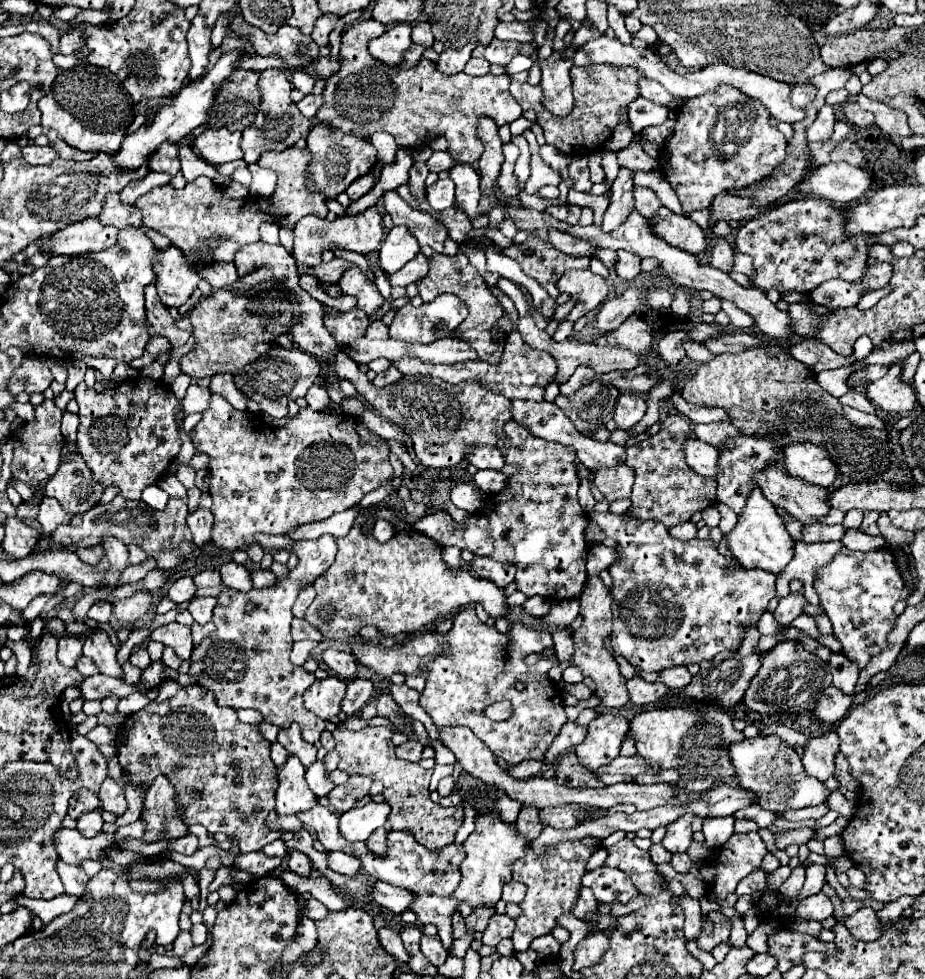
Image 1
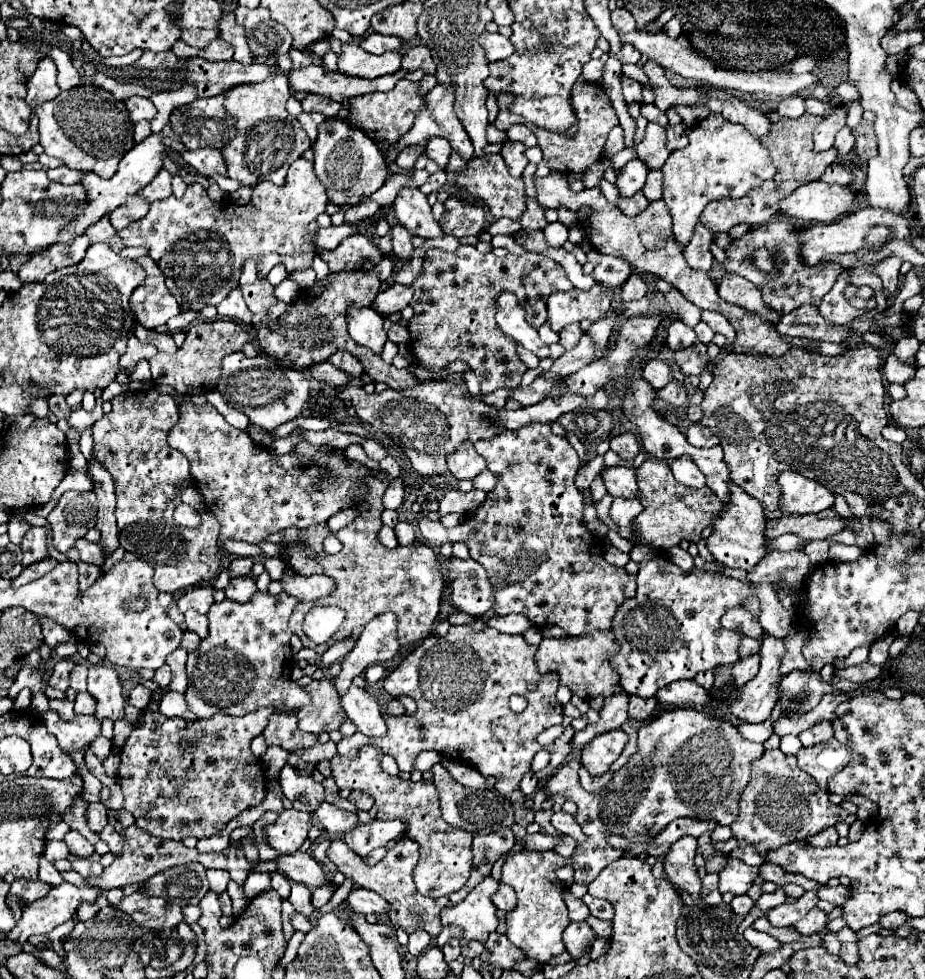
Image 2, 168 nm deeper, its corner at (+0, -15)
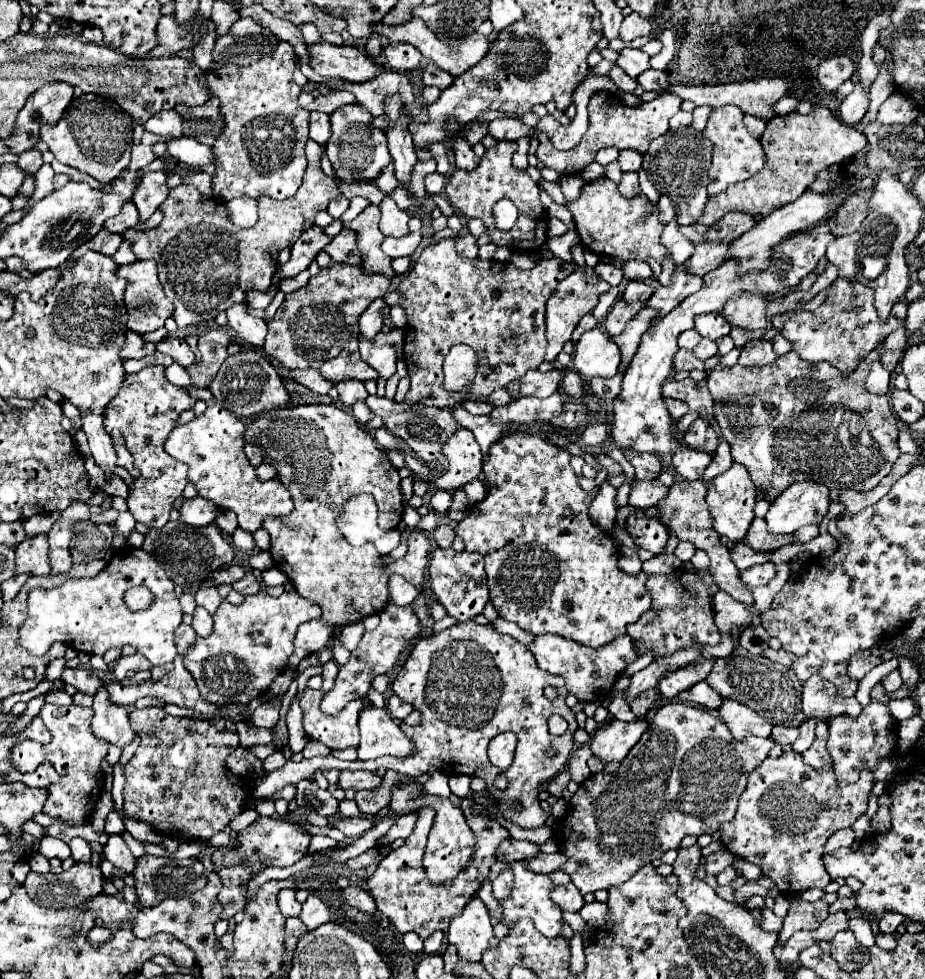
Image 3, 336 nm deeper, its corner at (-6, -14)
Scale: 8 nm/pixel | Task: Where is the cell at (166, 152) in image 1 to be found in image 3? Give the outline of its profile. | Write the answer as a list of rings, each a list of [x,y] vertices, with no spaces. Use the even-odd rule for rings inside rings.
[[[147,172],[141,178],[139,188],[133,194],[133,202],[139,210],[141,222],[145,222],[163,200],[167,200],[169,188],[167,188],[167,174],[165,172]]]

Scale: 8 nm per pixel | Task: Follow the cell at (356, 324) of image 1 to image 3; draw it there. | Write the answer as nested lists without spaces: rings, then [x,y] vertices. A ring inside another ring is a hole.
[[[351,378],[351,382],[337,382],[335,388],[339,390],[339,400],[345,406],[355,404],[357,400],[365,400],[367,398],[367,390],[365,390],[365,382],[355,382]]]

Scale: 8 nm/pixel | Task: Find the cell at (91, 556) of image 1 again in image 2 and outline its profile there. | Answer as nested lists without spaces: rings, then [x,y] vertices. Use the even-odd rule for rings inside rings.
[[[81,537],[81,539],[75,541],[75,549],[79,551],[79,557],[85,563],[93,563],[93,565],[99,565],[99,567],[105,563],[105,557],[101,553],[99,543],[91,543],[91,541],[87,541],[87,539]]]

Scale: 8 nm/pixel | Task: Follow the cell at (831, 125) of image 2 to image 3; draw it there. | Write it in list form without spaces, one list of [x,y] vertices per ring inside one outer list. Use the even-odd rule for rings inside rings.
[[[855,80],[855,90],[839,106],[839,120],[847,126],[855,126],[865,116],[867,106],[869,106],[869,92],[863,90],[861,84]]]

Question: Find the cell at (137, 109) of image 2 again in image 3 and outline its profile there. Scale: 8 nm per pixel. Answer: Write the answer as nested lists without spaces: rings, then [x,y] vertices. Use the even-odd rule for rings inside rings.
[[[163,110],[159,114],[153,114],[151,120],[143,124],[147,132],[159,134],[159,136],[181,136],[181,116],[175,110]]]

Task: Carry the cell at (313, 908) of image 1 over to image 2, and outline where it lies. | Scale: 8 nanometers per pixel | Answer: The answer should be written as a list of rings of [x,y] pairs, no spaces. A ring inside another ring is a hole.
[[[293,913],[289,919],[291,919],[291,925],[293,925],[293,929],[295,929],[295,931],[307,933],[307,931],[311,929],[311,923],[309,923],[309,919],[307,919],[305,915],[301,915],[301,913]]]

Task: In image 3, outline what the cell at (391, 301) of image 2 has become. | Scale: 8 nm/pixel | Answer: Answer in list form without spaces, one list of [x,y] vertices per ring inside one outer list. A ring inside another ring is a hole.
[[[379,298],[379,300],[375,300],[365,312],[363,312],[363,316],[359,318],[359,330],[361,330],[361,334],[363,336],[367,336],[367,338],[373,338],[377,332],[381,332],[383,330],[383,308],[387,306],[387,302],[383,300],[383,298]]]

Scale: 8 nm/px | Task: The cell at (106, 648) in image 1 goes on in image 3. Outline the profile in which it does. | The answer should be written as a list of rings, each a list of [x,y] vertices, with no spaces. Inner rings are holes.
[[[101,686],[95,696],[93,696],[93,710],[95,710],[95,716],[93,716],[93,734],[97,738],[103,738],[107,742],[113,742],[117,744],[119,748],[127,746],[135,732],[131,730],[129,726],[129,712],[125,706],[117,706],[109,700],[109,692],[107,692],[107,686]]]

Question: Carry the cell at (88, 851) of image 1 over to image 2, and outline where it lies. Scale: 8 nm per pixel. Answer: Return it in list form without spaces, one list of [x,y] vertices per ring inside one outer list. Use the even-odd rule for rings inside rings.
[[[47,841],[43,855],[45,855],[49,861],[67,859],[67,857],[69,857],[69,849],[65,847],[65,841]]]

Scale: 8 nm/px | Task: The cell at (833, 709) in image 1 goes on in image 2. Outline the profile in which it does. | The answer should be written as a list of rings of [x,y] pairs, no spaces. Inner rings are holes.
[[[819,721],[819,723],[815,723],[811,729],[803,731],[803,733],[799,735],[799,741],[803,743],[803,747],[811,747],[811,745],[829,741],[831,737],[833,737],[831,723],[829,723],[829,721]]]

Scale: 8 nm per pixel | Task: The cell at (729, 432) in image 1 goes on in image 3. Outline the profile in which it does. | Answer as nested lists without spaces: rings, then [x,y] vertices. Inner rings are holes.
[[[697,418],[683,434],[683,442],[693,448],[699,448],[699,450],[715,452],[717,444],[719,444],[719,436],[713,426],[709,426],[703,418]]]

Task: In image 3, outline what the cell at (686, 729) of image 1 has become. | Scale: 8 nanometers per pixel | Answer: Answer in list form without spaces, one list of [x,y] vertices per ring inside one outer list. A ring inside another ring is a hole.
[[[683,702],[659,708],[641,740],[623,758],[619,770],[615,774],[599,772],[589,776],[573,794],[567,814],[555,824],[559,852],[567,856],[563,872],[571,876],[573,884],[581,892],[595,892],[625,882],[641,866],[659,860],[663,852],[679,848],[679,842],[687,834],[701,836],[705,832],[717,832],[723,822],[733,820],[739,794],[743,794],[747,786],[747,774],[767,758],[773,744],[775,742],[771,738],[755,736],[735,742],[731,732],[727,732],[727,726],[723,726],[723,722],[705,708]]]

